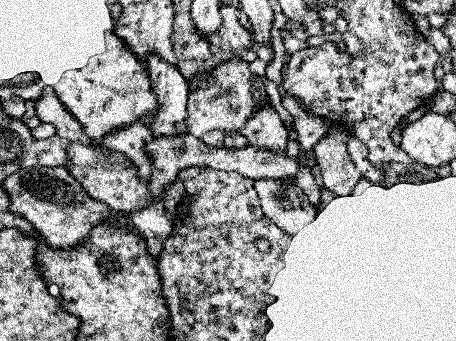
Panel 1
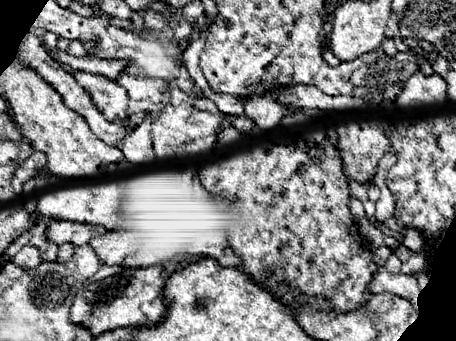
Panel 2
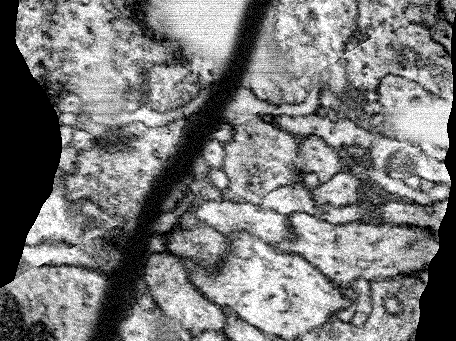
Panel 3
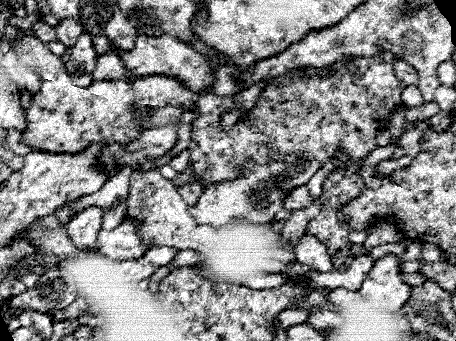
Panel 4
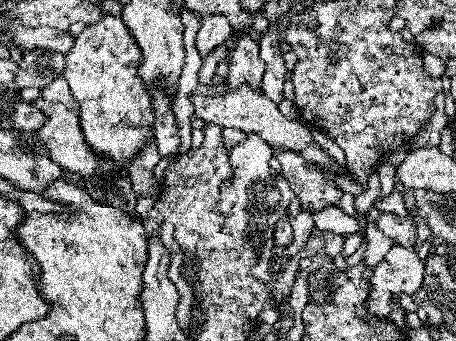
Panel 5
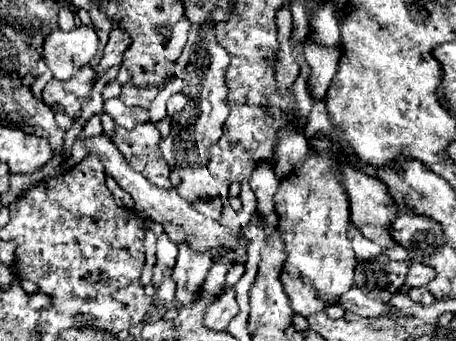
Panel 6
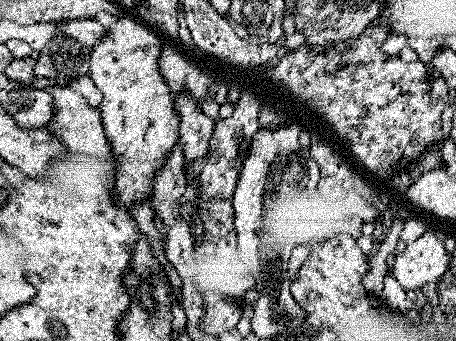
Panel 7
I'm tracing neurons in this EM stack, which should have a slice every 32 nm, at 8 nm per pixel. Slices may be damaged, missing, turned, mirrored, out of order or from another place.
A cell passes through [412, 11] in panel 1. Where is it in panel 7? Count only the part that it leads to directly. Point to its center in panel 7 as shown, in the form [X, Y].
[454, 65]

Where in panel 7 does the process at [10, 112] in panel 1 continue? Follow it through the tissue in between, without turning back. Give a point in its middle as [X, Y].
[20, 71]

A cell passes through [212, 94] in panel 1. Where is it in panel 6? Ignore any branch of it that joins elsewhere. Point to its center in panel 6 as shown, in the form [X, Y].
[181, 222]

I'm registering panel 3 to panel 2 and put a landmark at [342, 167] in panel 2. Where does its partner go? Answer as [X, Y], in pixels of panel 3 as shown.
[174, 115]

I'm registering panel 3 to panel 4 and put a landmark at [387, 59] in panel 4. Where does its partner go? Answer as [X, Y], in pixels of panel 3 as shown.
[77, 185]

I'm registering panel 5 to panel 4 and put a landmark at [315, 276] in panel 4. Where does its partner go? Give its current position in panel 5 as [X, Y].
[360, 212]

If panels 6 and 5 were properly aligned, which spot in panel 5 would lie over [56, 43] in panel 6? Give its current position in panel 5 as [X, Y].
[411, 282]

